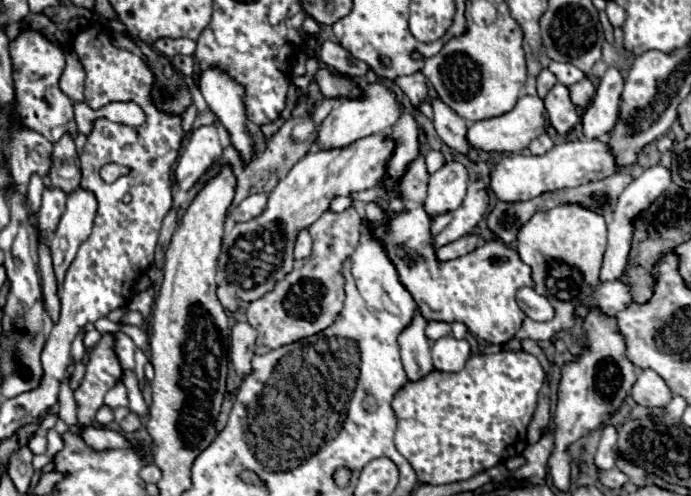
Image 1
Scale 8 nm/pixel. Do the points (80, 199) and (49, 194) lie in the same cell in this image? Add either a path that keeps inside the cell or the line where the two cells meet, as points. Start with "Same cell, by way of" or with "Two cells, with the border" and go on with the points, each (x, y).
Two cells, with the border (47, 244), (49, 236), (56, 231), (60, 219), (65, 213), (67, 196)

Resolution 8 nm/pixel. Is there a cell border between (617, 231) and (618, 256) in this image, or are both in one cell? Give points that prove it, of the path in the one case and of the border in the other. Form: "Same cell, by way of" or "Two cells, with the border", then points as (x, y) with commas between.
Same cell, by way of (622, 244)

